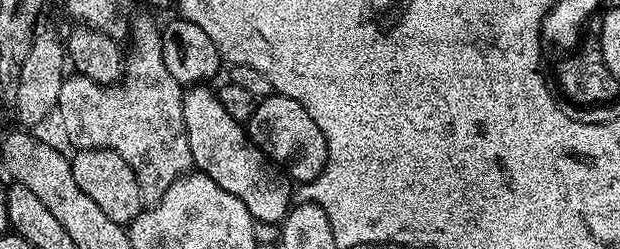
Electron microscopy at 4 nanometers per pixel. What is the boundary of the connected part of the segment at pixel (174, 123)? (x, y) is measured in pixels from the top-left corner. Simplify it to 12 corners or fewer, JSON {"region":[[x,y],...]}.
{"region":[[158,24],[129,29],[115,84],[79,74],[56,116],[71,149],[132,166],[143,201],[192,168],[184,88]]}

